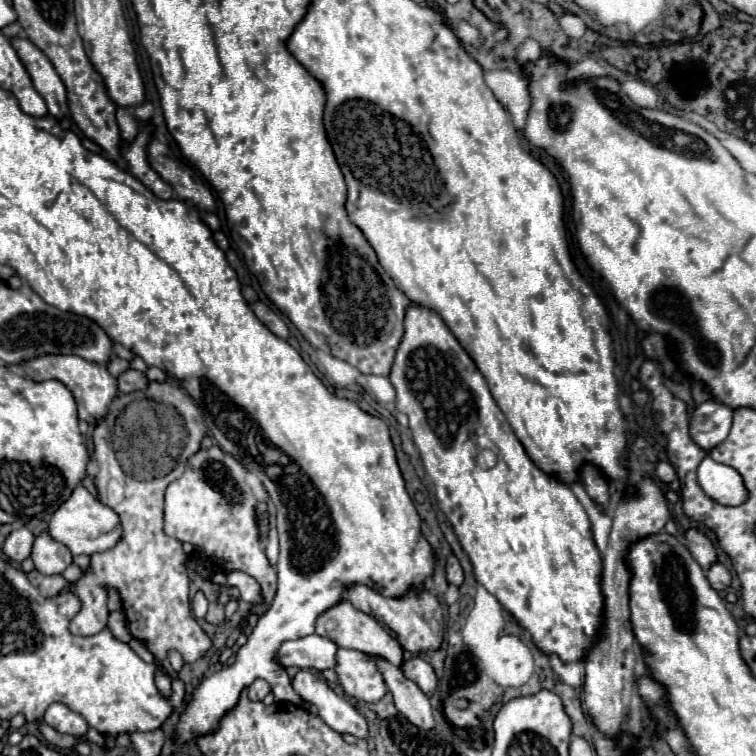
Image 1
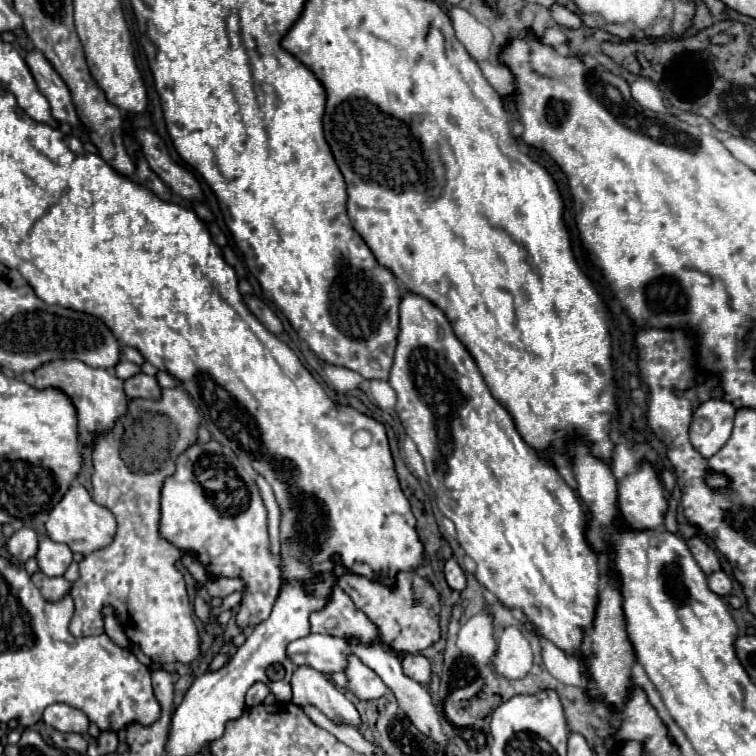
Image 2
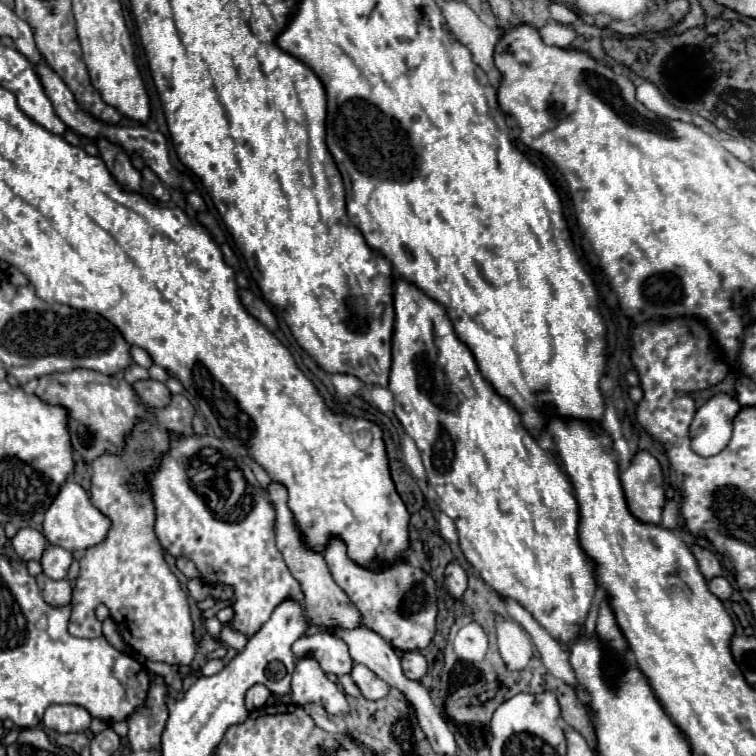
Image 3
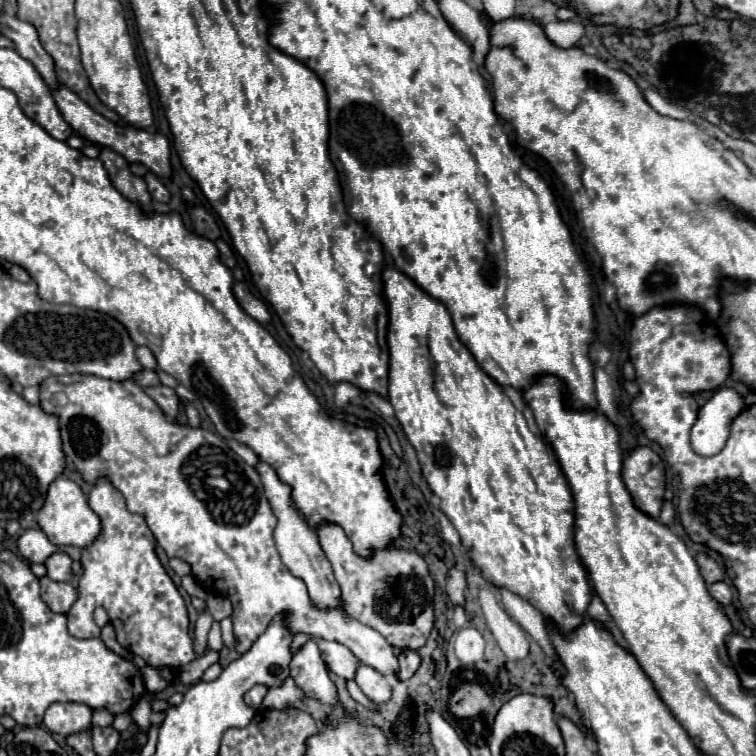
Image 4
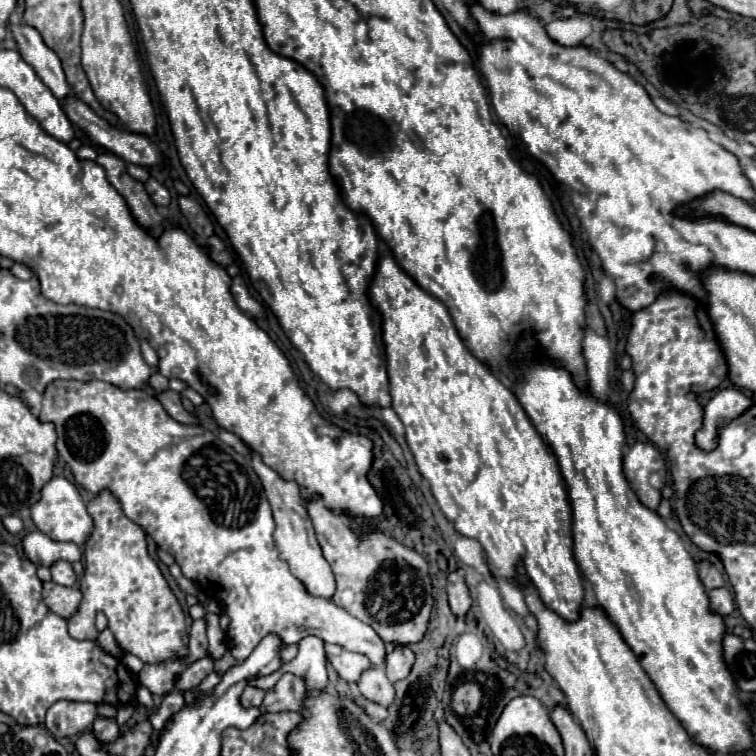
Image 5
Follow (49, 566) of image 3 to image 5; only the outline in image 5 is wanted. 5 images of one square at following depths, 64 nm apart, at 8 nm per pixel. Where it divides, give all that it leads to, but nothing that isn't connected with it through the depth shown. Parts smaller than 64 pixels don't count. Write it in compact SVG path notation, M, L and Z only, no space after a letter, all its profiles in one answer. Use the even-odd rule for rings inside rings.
M64 560L56 562L50 568L50 572L52 572L52 580L56 584L62 584L62 586L74 586L76 580L78 580L76 574L74 574L74 570L72 570L72 564L70 562L64 562Z

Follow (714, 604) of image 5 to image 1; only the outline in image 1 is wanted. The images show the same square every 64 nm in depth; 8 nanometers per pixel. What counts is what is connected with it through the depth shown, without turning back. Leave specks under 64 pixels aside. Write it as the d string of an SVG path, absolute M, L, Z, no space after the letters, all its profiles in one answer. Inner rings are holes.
M716 562L710 570L708 570L708 582L710 582L710 586L714 588L714 590L718 590L718 592L722 592L722 590L726 590L728 586L730 586L730 572L720 564L720 562Z

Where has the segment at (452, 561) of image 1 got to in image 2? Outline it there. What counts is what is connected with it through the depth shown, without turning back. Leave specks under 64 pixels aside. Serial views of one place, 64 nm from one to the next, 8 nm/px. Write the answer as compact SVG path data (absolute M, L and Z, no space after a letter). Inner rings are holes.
M450 558L446 562L446 568L444 568L444 576L446 576L446 582L452 590L456 592L462 592L466 588L466 576L464 576L464 570L458 566L458 562L454 558Z

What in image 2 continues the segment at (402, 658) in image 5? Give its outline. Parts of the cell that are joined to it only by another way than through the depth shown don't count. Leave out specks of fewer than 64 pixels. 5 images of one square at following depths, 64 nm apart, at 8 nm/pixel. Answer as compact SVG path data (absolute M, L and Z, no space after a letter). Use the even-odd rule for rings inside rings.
M406 654L402 658L402 668L404 674L416 682L424 686L430 682L430 662L422 654Z

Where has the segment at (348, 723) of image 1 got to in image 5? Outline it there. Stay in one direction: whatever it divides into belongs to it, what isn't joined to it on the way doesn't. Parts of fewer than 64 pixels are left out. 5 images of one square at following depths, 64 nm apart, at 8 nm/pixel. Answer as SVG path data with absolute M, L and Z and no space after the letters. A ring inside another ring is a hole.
M304 636L298 642L298 654L292 662L282 666L284 672L292 672L306 680L308 690L322 690L326 688L328 676L326 676L326 652L324 652L324 640L318 636Z

